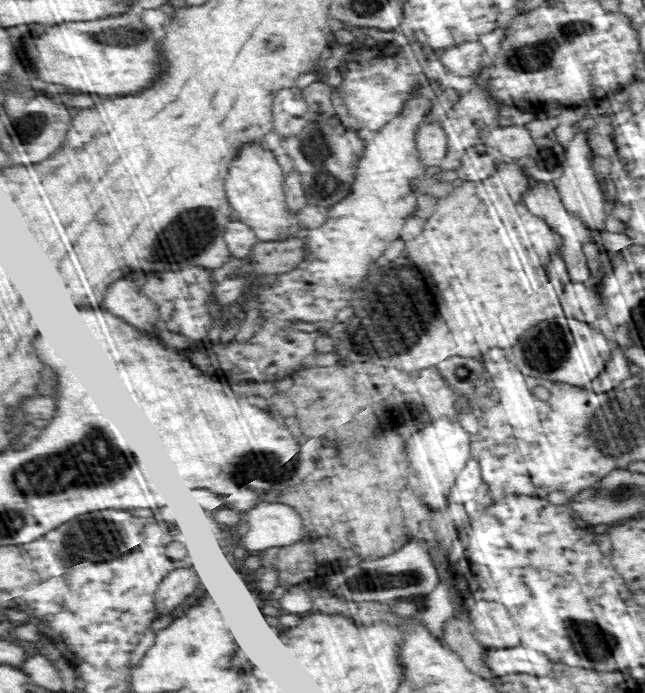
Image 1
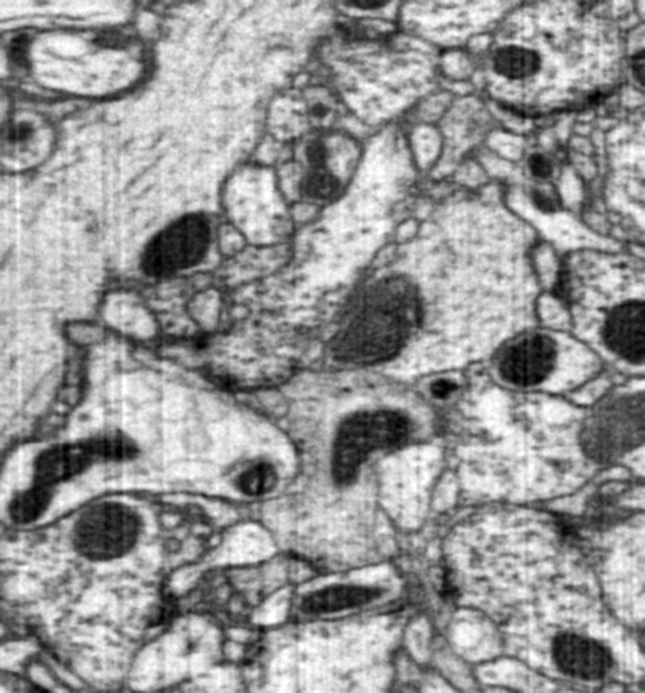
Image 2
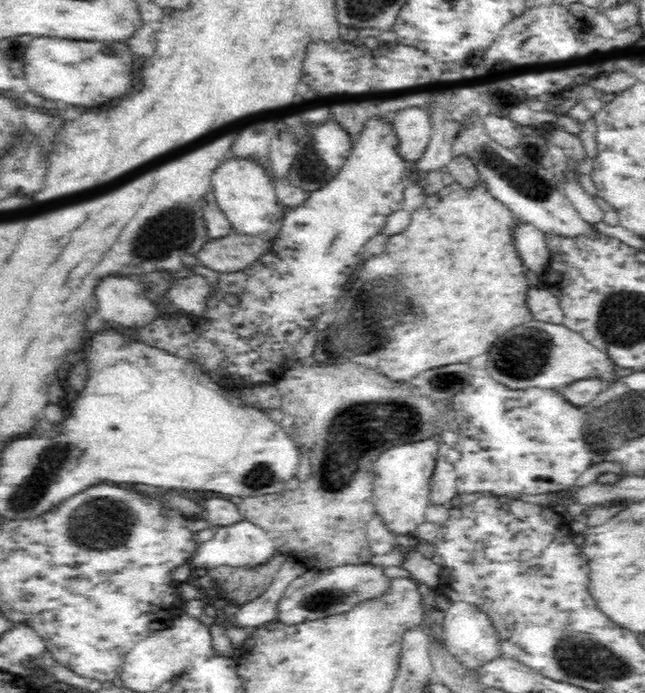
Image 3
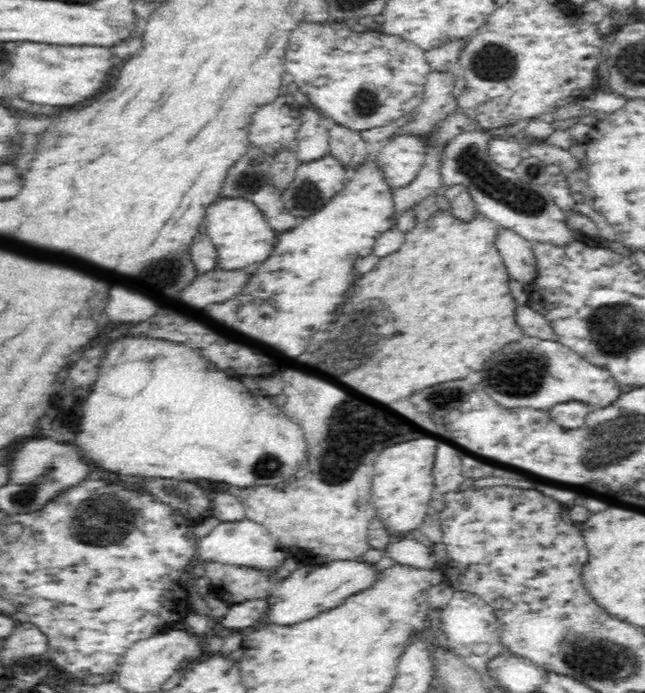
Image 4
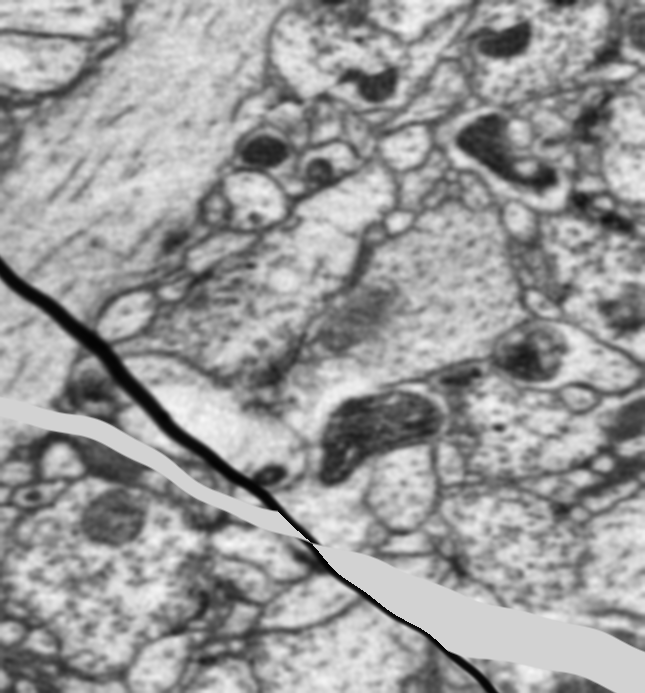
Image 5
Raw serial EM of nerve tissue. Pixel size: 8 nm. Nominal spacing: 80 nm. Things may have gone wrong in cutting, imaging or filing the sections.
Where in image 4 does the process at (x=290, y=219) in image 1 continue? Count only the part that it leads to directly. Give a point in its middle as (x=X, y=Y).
(x=242, y=240)

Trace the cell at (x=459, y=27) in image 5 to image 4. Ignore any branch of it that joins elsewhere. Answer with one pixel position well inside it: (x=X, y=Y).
(x=445, y=58)

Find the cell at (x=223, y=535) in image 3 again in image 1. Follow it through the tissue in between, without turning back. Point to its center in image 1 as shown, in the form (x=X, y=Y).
(x=271, y=525)

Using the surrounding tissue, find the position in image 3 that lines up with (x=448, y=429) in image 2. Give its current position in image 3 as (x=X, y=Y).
(x=447, y=423)

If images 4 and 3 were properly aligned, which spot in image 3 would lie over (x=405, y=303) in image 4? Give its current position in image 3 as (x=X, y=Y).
(x=407, y=286)

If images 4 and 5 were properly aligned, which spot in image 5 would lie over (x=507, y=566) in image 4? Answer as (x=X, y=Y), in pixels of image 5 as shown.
(x=515, y=560)

